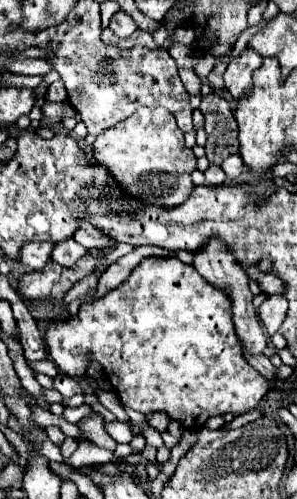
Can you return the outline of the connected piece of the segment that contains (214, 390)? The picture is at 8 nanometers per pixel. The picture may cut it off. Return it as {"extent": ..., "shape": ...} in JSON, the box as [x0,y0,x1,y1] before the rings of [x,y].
{"extent":[46,255,274,429],"shape":[[[174,255],[142,259],[120,287],[82,307],[74,319],[50,325],[46,331],[46,345],[50,359],[66,375],[84,375],[84,353],[90,351],[92,359],[104,367],[104,373],[124,407],[144,415],[162,411],[188,429],[204,427],[212,415],[248,413],[274,387],[274,381],[250,367],[240,351],[232,323],[230,295],[214,289],[194,265],[182,263]]]}

